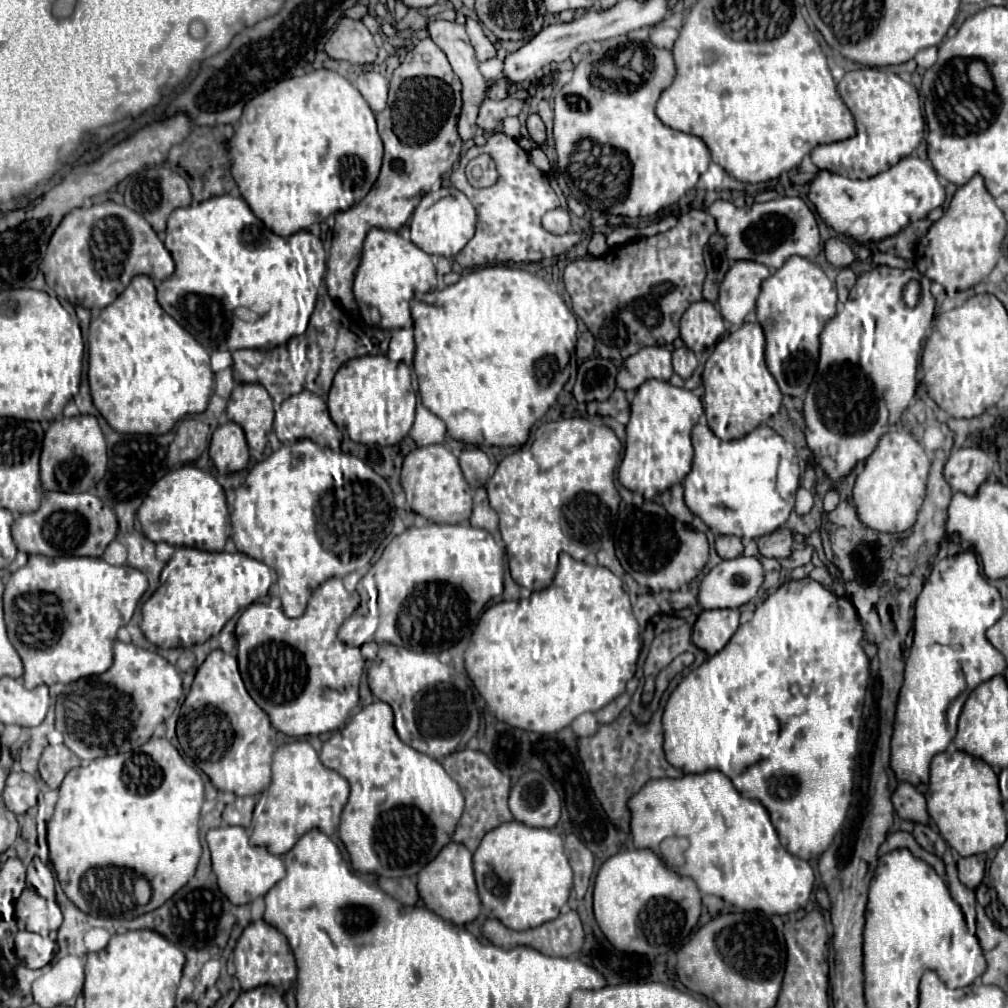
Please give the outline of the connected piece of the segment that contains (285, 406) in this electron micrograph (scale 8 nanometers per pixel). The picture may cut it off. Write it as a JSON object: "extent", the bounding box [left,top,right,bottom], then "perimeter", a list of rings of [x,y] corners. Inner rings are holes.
{"extent":[273,390,341,446],"perimeter":[[[309,390],[289,396],[281,404],[273,428],[281,442],[301,438],[311,438],[319,446],[337,446],[341,442],[341,432],[333,424],[325,400]]]}

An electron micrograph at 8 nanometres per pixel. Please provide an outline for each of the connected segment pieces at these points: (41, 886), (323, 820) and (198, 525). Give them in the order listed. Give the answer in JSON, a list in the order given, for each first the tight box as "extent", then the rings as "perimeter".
[{"extent":[27,858,55,898],"perimeter":[[[35,858],[27,870],[29,870],[27,872],[29,886],[33,886],[43,898],[55,898],[55,890],[53,890],[55,878],[51,876],[49,868],[39,858]]]},{"extent":[253,742,349,856],"perimeter":[[[291,742],[273,754],[273,780],[261,794],[253,812],[253,846],[265,846],[271,854],[281,856],[311,828],[333,834],[339,826],[339,816],[349,798],[347,780],[321,764],[317,752],[309,742]]]},{"extent":[137,466,229,552],"perimeter":[[[183,466],[155,482],[137,510],[137,518],[143,534],[151,542],[167,542],[171,546],[221,552],[229,536],[229,510],[225,492],[209,472],[195,466]]]}]

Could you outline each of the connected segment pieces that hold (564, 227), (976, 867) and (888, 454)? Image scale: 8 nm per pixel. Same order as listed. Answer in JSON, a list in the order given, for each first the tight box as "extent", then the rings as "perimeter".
[{"extent":[543,208,571,234],"perimeter":[[[555,208],[555,210],[549,210],[545,216],[543,216],[543,228],[551,234],[565,234],[571,230],[571,224],[569,224],[569,212],[565,212],[563,208]]]},{"extent":[957,856,985,890],"perimeter":[[[967,856],[957,860],[957,870],[959,870],[959,880],[963,886],[975,890],[985,874],[985,858],[983,856]]]},{"extent":[853,430,929,534],"perimeter":[[[891,430],[883,434],[853,486],[853,502],[859,520],[877,532],[897,534],[909,530],[917,520],[917,512],[925,498],[929,466],[929,456],[911,432]]]}]

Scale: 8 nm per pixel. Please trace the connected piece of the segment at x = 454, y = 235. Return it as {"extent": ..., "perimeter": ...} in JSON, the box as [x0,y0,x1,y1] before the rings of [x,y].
{"extent":[411,188,477,258],"perimeter":[[[439,188],[437,192],[429,192],[417,204],[411,218],[411,242],[425,250],[427,254],[437,254],[445,258],[453,258],[475,234],[477,215],[473,204],[467,200],[463,192],[457,188]]]}

